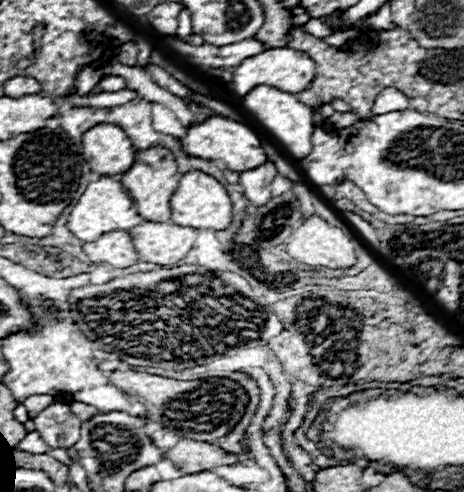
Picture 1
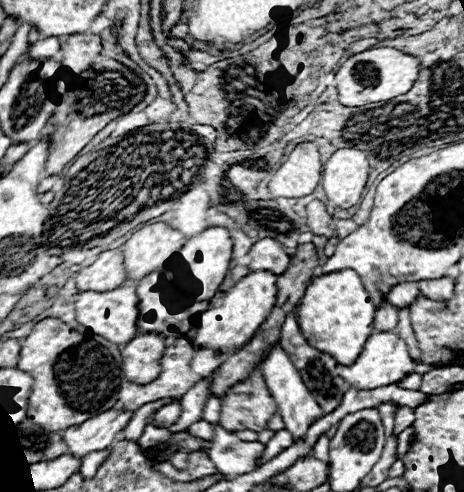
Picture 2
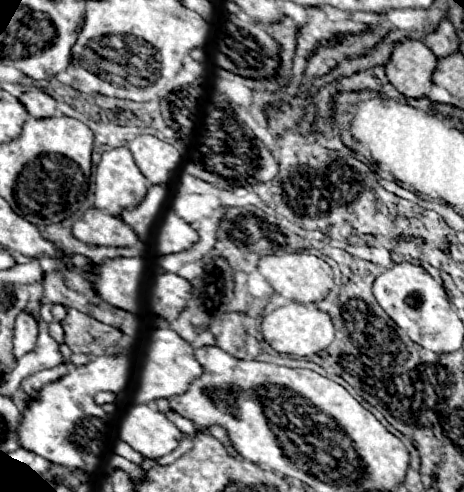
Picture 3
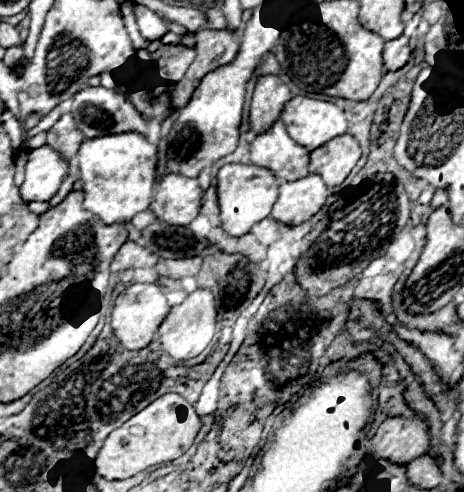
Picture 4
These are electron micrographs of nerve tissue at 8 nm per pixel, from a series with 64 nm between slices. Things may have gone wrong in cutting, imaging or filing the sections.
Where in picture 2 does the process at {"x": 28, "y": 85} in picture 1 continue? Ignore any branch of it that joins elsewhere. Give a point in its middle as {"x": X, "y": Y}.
{"x": 90, "y": 462}

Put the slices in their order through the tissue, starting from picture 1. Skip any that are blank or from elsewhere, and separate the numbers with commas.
1, 2, 3, 4

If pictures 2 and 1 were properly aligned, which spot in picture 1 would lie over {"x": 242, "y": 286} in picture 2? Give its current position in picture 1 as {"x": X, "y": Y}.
{"x": 228, "y": 161}

